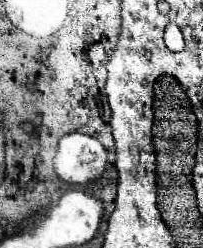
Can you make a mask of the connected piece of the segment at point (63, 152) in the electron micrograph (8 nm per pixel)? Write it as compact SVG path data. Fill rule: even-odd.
M70 133L60 139L56 153L56 173L60 179L68 183L90 183L104 173L106 165L106 149L102 143L84 133ZM80 153L84 153L80 157ZM96 153L100 159L97 160ZM90 163L90 165L84 165Z

